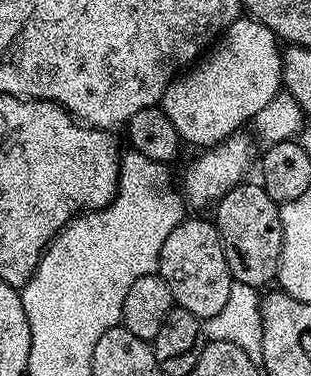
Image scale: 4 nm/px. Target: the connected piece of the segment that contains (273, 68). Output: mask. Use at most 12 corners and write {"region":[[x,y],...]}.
{"region":[[239,17],[160,107],[210,148],[282,89],[270,28]]}

